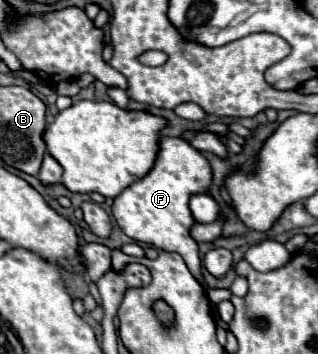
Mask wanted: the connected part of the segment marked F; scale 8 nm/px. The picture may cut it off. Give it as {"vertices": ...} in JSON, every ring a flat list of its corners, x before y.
{"vertices":[[160,137,160,149,152,169,140,179,124,189,112,205,112,215,118,227,136,243,148,243,162,251,180,253,196,279,202,279,202,265,198,255,198,243,190,237,190,227,194,225,188,199,194,193,208,193,212,181,212,169,208,159,190,147,188,141,178,137]]}

